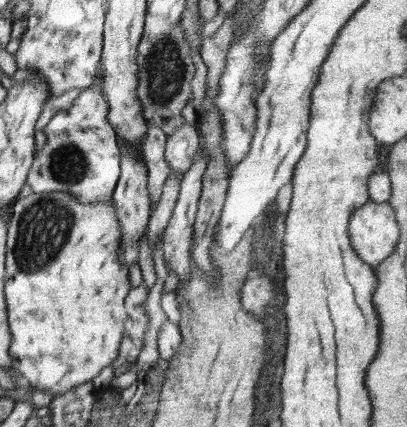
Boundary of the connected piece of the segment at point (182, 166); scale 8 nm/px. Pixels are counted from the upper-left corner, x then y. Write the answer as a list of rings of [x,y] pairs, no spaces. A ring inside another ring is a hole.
[[[184,122],[174,134],[167,137],[165,157],[172,176],[182,178],[182,174],[188,172],[192,166],[194,154],[202,149],[201,134],[197,126],[190,126]]]

